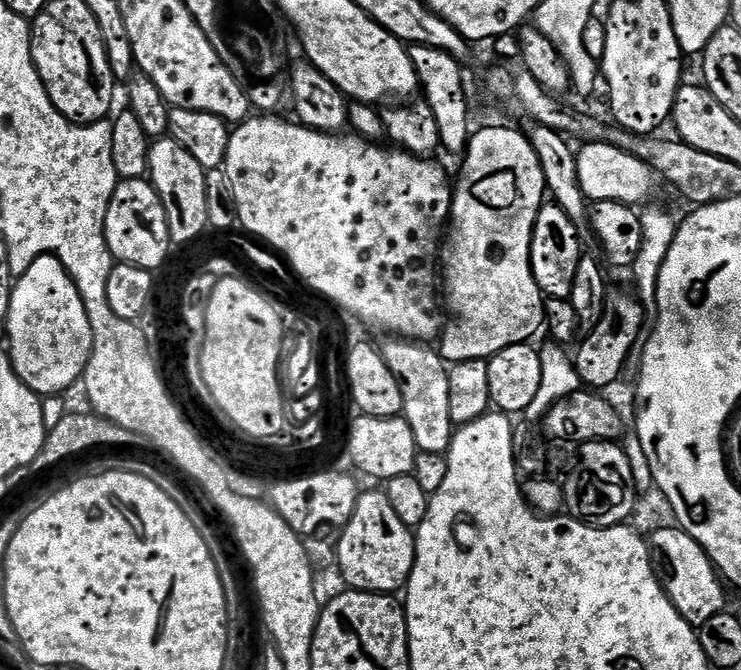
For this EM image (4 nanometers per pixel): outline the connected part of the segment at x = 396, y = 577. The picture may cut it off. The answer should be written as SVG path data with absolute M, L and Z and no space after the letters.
M361 491L357 498L356 509L348 524L343 526L340 540L335 541L336 564L345 576L345 582L349 589L362 592L379 592L396 594L407 585L412 567L416 564L416 537L413 529L407 528L394 514L394 506L390 506L390 498L387 491L366 492Z

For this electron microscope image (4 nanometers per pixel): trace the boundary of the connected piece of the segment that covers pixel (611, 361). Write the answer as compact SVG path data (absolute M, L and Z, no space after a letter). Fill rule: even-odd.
M609 291L604 309L600 315L600 321L587 333L584 345L574 352L574 363L577 374L580 376L581 385L592 390L604 390L608 388L624 372L624 363L632 352L632 347L641 339L644 328L645 305L631 291ZM640 331L641 336L640 336ZM640 336L640 337L639 337Z

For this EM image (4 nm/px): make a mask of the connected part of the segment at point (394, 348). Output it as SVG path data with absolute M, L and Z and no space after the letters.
M388 338L382 347L382 355L388 369L396 375L402 390L402 413L410 430L414 430L414 442L421 453L436 456L447 453L452 445L454 425L450 418L449 365L435 347L424 342L403 338Z

